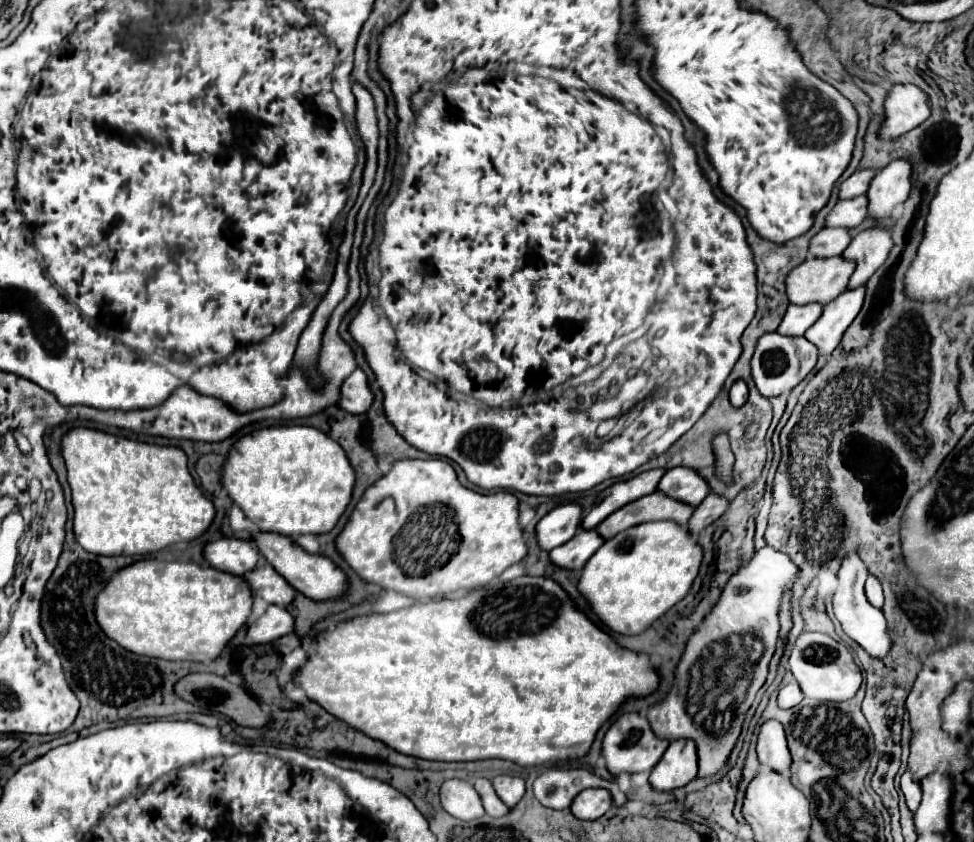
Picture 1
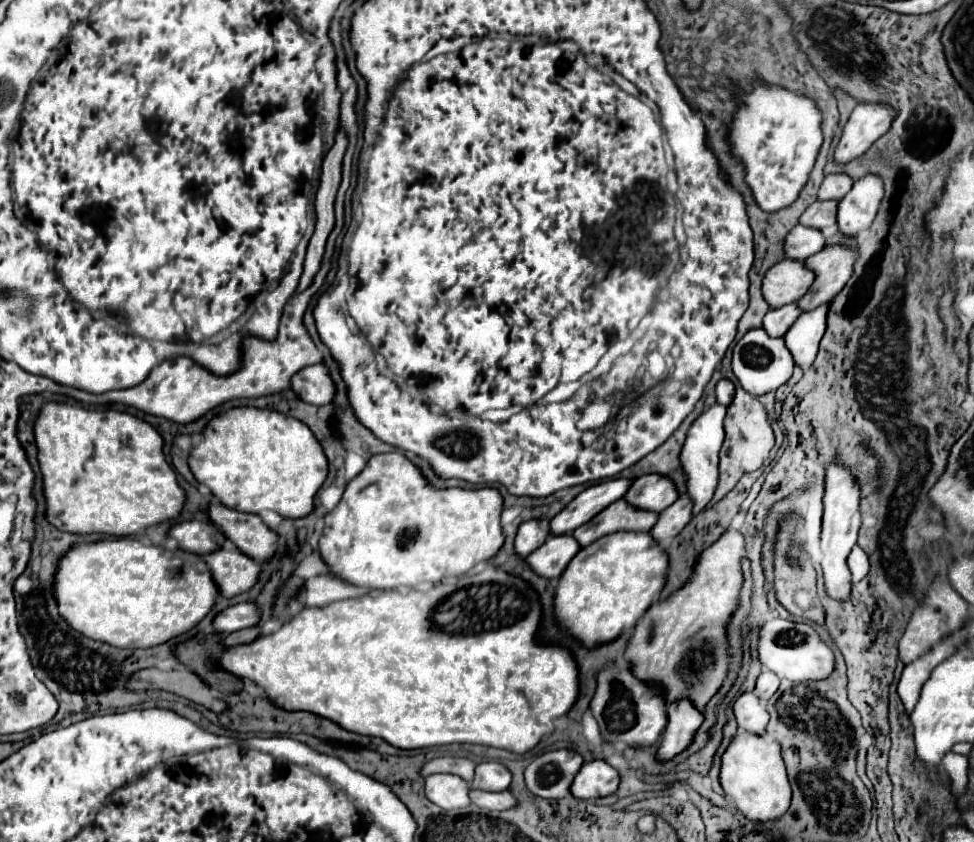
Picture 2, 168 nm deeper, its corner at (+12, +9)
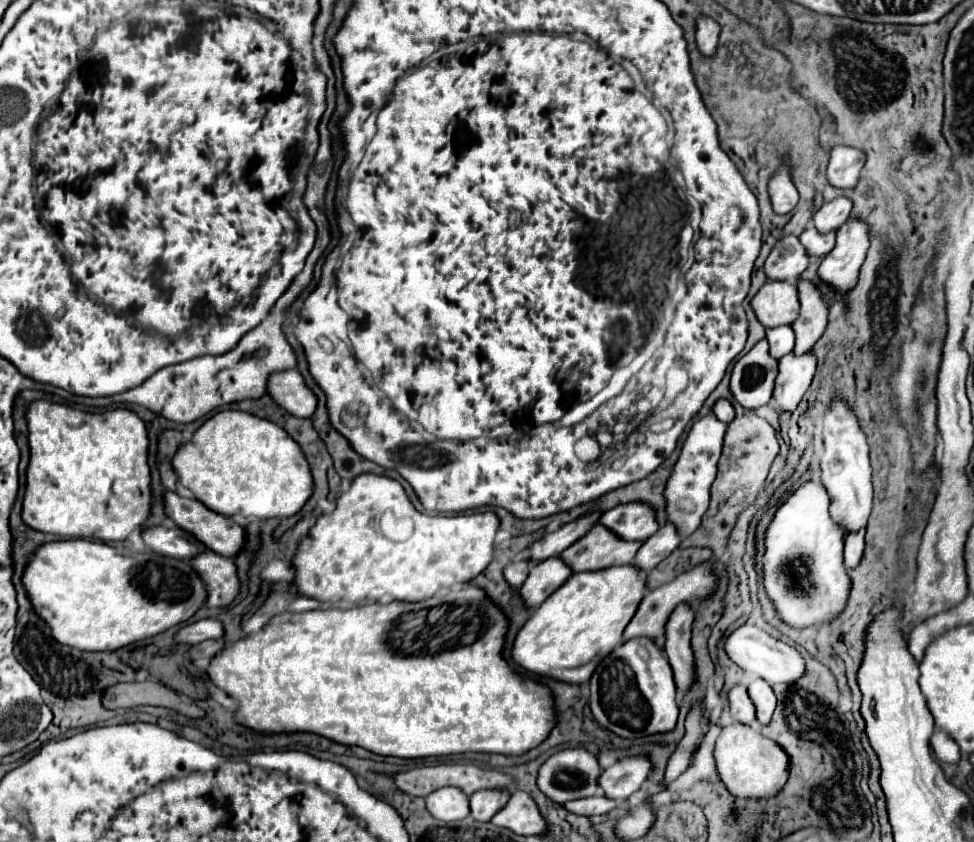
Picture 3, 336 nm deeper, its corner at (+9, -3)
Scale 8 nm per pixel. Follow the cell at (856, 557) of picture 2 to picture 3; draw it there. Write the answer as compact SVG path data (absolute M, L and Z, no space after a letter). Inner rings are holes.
M860 529L858 533L850 533L846 537L846 545L844 545L844 565L848 569L856 567L862 559L862 551L864 551L864 533L866 529Z

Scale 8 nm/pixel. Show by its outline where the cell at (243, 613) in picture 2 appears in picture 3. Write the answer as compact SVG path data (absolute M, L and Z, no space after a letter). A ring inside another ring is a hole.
M202 619L202 621L182 627L174 635L174 641L184 643L184 645L196 645L206 639L220 639L222 635L224 635L224 627L218 619Z

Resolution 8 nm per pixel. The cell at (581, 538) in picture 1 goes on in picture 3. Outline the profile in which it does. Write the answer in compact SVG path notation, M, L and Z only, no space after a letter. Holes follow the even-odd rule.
M558 557L536 563L526 583L520 587L520 597L524 605L530 611L538 609L538 605L542 605L542 601L546 601L546 597L550 597L570 575L570 567Z

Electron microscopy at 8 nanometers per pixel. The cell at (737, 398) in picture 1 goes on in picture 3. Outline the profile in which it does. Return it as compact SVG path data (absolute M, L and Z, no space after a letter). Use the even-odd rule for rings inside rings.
M726 399L716 401L716 405L712 407L712 413L714 413L716 419L720 419L722 423L730 423L730 421L734 419L734 407L732 407Z

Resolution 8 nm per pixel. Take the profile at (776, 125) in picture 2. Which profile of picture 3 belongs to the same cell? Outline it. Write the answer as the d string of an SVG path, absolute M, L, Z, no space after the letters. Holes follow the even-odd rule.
M786 167L778 169L778 173L770 179L768 191L770 191L772 207L778 215L790 213L798 203L798 191L796 191L792 177L790 177L790 171Z

